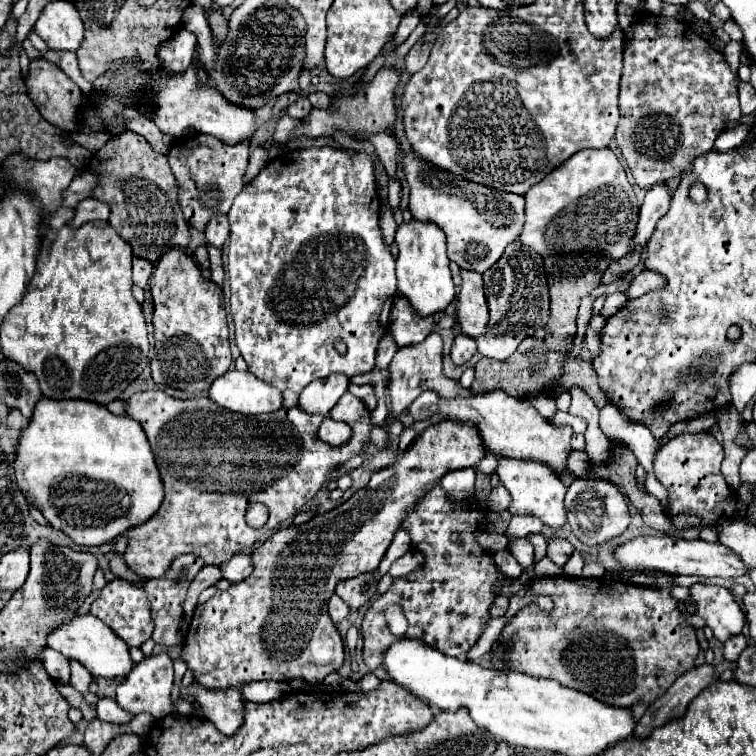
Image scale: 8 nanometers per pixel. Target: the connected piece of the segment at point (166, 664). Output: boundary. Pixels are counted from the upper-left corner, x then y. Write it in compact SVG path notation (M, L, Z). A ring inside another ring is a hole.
M166 653L160 655L152 655L146 657L142 663L138 663L132 673L116 687L116 703L128 711L130 715L138 715L138 713L150 713L156 719L166 717L168 713L172 713L172 699L170 699L170 691L172 691L172 683L174 683L174 669L172 669L172 659Z

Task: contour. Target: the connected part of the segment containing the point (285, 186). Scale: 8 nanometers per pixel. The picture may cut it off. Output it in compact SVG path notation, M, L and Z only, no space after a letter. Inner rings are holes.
M310 147L310 149L296 149L296 151L282 151L276 155L260 173L254 177L240 195L234 199L232 209L228 211L230 219L230 241L228 241L228 281L230 281L230 311L236 325L236 343L238 349L248 365L248 371L254 373L264 383L280 389L280 391L296 391L300 393L308 383L314 379L324 379L330 373L346 373L354 377L356 373L366 373L374 367L376 349L382 335L388 331L388 317L392 309L392 299L396 295L396 275L394 275L394 257L390 255L388 245L382 241L382 233L378 227L380 215L380 199L374 181L374 165L368 155L356 153L354 157L346 151L338 151L332 147ZM342 337L348 345L346 355L340 355L334 349L334 341Z

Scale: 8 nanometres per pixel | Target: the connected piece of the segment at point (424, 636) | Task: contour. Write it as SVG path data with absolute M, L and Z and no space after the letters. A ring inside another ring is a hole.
M442 485L432 487L432 491L420 497L416 505L408 509L400 529L410 533L414 549L424 555L424 565L418 571L394 579L392 587L366 611L362 621L362 659L370 671L382 667L382 655L396 641L396 635L390 633L384 617L386 607L396 605L396 595L400 595L398 603L408 619L408 631L404 637L420 639L428 647L458 659L462 659L480 639L486 623L490 621L490 607L506 581L506 575L494 563L494 555L484 551L474 537L486 525L486 511L478 505L476 497L452 501L446 497ZM452 531L460 533L456 543L450 541Z

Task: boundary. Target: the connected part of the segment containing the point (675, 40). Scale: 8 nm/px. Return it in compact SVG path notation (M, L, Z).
M648 15L646 21L638 21L634 25L634 37L624 49L620 123L616 129L616 141L640 189L650 191L654 185L666 185L672 179L682 177L684 173L692 171L696 157L712 151L716 137L728 127L728 123L738 123L742 117L738 85L740 81L726 63L724 53L712 49L708 41L696 37L688 25L656 15Z

